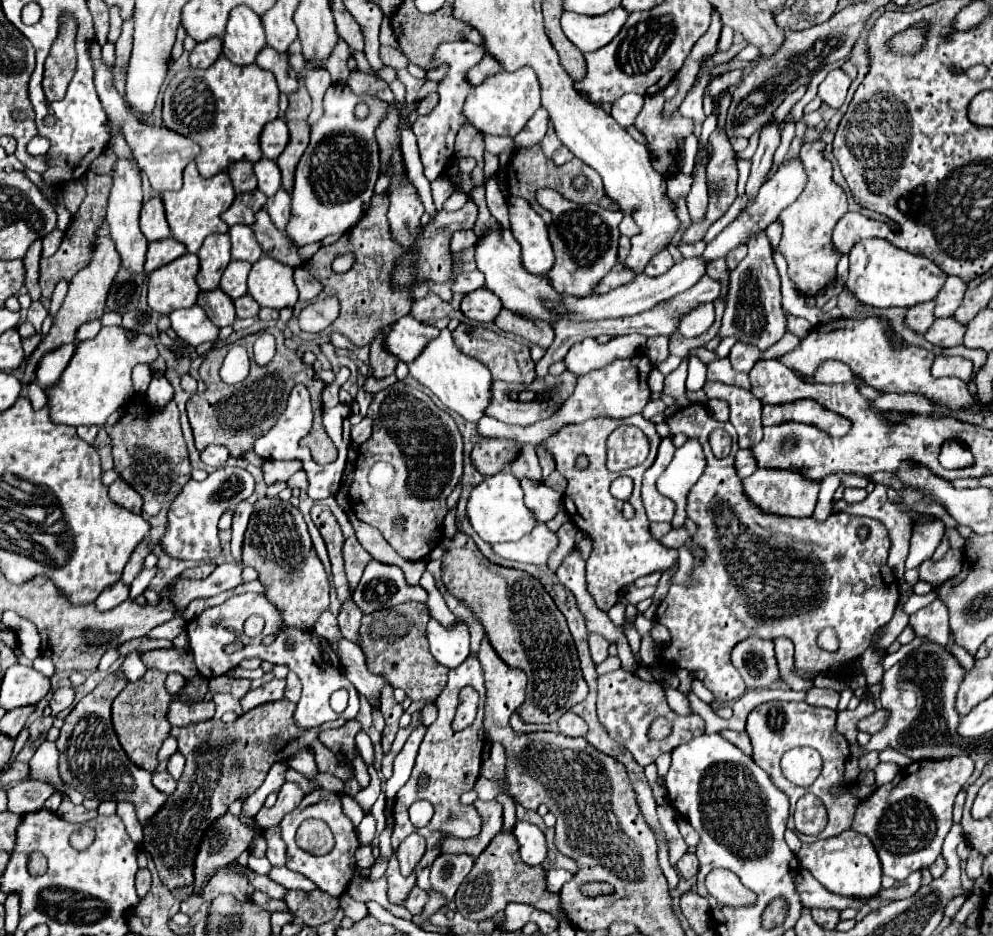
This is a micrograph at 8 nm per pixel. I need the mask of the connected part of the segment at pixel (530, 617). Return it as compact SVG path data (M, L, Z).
M457 533L451 541L441 539L441 543L445 547L449 547L447 555L441 559L443 561L441 579L447 587L447 591L471 609L471 613L483 625L487 641L491 643L495 653L501 657L501 661L507 663L509 667L525 671L525 675L529 679L527 699L517 709L521 721L523 723L553 723L553 721L557 721L565 711L569 711L573 705L577 705L579 701L583 701L587 697L587 683L581 675L577 649L575 649L573 637L567 629L565 617L555 607L553 599L549 597L545 587L541 587L541 583L537 579L533 579L525 571L507 569L507 567L499 567L499 565L489 563L483 557L483 553L477 549L477 545L473 543L471 537L467 537L463 533Z

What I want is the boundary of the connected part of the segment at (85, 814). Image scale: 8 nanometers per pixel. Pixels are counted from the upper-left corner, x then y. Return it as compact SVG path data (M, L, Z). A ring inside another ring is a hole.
M63 795L63 799L59 809L57 810L57 815L69 823L85 823L93 817L97 817L97 810L87 810L83 805L73 805L69 801L67 795Z

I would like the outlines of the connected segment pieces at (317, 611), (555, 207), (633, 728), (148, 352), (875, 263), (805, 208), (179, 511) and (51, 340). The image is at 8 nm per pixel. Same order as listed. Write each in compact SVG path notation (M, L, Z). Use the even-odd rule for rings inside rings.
M277 497L255 501L243 539L243 565L259 571L259 581L267 587L265 595L281 607L285 625L313 631L317 617L329 607L329 581L297 507Z
M541 189L537 191L537 201L547 209L551 217L549 239L555 253L555 265L547 273L551 287L557 293L587 297L599 279L611 271L617 263L617 241L619 241L619 223L623 219L621 211L609 211L599 205L577 205L561 199L557 191Z
M617 669L617 671L605 673L599 677L597 717L599 717L601 725L605 727L605 731L609 733L609 737L615 739L617 743L621 743L635 757L635 761L641 767L647 767L649 763L653 763L661 753L671 753L675 747L705 733L705 721L699 715L693 713L689 717L681 717L665 703L665 693L663 693L661 685L645 683L645 681L637 679L633 673L623 677L623 673L629 673L629 671ZM655 717L667 717L673 723L673 733L667 739L657 741L657 743L647 739L647 729Z
M101 327L99 335L89 341L81 341L77 345L77 355L73 355L69 367L61 373L59 381L45 391L47 395L47 405L49 405L49 415L53 423L63 423L63 425L105 425L109 415L117 411L119 407L125 405L125 399L133 395L133 381L131 381L131 371L133 365L137 363L151 363L157 359L157 349L155 341L149 335L137 335L135 339L127 339L127 329L123 327Z
M863 239L849 253L849 277L845 287L851 291L859 303L875 309L887 307L913 307L921 301L931 301L937 297L941 283L947 275L929 259L913 255L903 249L895 249L883 239Z
M817 139L813 143L803 143L800 158L803 159L803 167L807 173L807 185L797 197L791 207L781 211L779 221L783 227L783 237L779 243L779 251L787 259L789 265L789 277L797 283L799 291L805 295L815 295L819 289L827 287L835 279L835 269L841 259L841 253L833 251L831 247L831 231L835 223L847 213L847 197L841 187L837 187L831 179L833 167L823 157L825 141ZM807 145L811 149L807 149Z
M235 465L219 467L203 481L189 479L169 507L167 531L161 537L163 551L173 559L183 559L183 561L185 559L203 561L207 557L217 557L221 553L221 543L217 537L217 523L221 515L233 511L233 507L243 499L249 499L253 489L255 483L249 471Z
M103 223L103 225L97 229L97 233L95 233L95 241L93 241L93 255L91 255L89 265L87 265L87 267L83 267L83 269L81 269L81 271L79 271L79 273L71 279L71 283L69 283L69 291L67 291L67 297L65 297L63 305L59 307L59 311L57 311L55 315L53 315L53 313L49 313L49 315L53 317L53 325L51 325L49 333L43 337L43 341L39 343L39 347L33 351L33 355L29 355L29 357L27 357L27 367L25 367L25 375L23 375L23 385L31 383L31 381L35 379L35 371L37 371L37 365L39 365L39 361L41 361L41 357L43 357L43 355L47 355L47 353L55 351L55 349L57 349L57 347L61 347L61 345L73 343L73 341L75 341L75 333L77 333L77 329L79 329L83 323L93 321L93 319L101 319L103 309L105 309L107 291L109 291L109 287L111 287L111 283L113 283L113 277L115 277L115 273L117 273L117 269L119 269L119 267L121 267L121 257L119 257L117 249L115 249L115 243L113 243L111 235L109 235L109 227L107 227L107 223Z

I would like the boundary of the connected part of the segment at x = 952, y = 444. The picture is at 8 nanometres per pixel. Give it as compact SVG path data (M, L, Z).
M949 439L949 441L943 443L939 463L945 469L963 469L963 467L973 465L973 455L971 455L971 451L967 449L965 443Z

